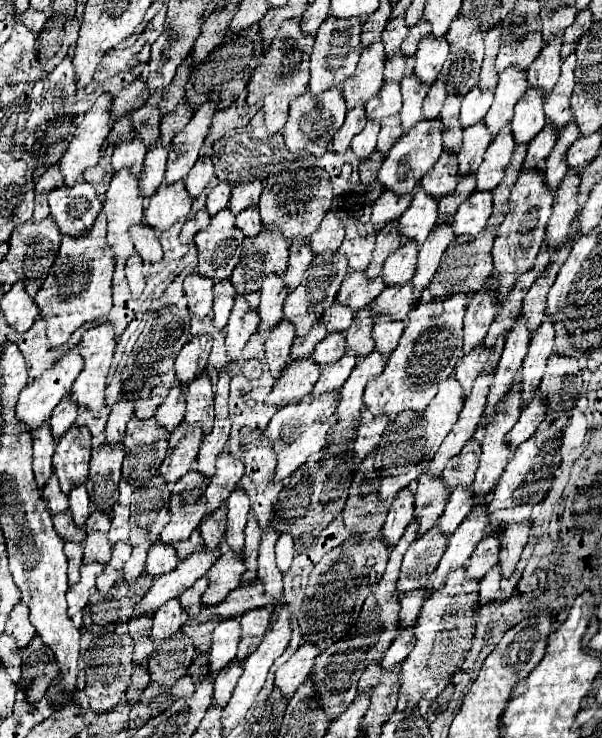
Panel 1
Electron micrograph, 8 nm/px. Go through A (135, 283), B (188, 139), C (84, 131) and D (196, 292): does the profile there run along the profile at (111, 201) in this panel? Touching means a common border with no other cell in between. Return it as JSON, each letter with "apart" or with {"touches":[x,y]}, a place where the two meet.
{"A":{"touches":[129,255]},"B":"apart","C":"apart","D":"apart"}

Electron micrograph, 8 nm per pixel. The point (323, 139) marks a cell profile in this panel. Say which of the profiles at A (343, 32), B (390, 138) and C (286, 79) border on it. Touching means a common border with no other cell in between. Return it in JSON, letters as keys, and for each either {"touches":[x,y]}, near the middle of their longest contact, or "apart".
{"A":{"touches":[323,91]},"B":"apart","C":{"touches":[289,105]}}

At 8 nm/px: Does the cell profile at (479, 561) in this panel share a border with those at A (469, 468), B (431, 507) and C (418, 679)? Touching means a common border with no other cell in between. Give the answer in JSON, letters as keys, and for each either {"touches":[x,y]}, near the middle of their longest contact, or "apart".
{"A":"apart","B":"apart","C":{"touches":[469,575]}}

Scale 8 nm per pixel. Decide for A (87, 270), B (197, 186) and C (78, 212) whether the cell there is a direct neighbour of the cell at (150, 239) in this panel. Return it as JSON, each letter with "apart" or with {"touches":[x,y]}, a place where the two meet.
{"A":"apart","B":"apart","C":"apart"}

